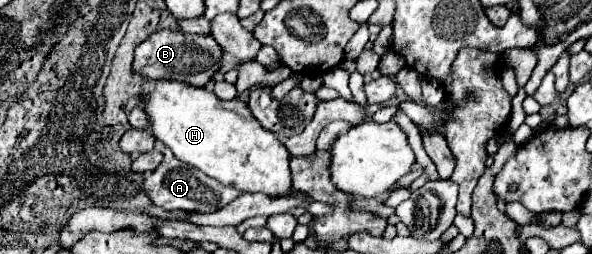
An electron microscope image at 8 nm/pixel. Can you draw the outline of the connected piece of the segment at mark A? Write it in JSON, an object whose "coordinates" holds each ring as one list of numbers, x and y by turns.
{"coordinates":[[170,149,164,151,162,163,154,171,144,175,144,191,154,205,174,211,196,211,196,213,214,213,242,195,242,191,238,191,236,187,220,185,220,181,204,175,196,167,178,161]]}

